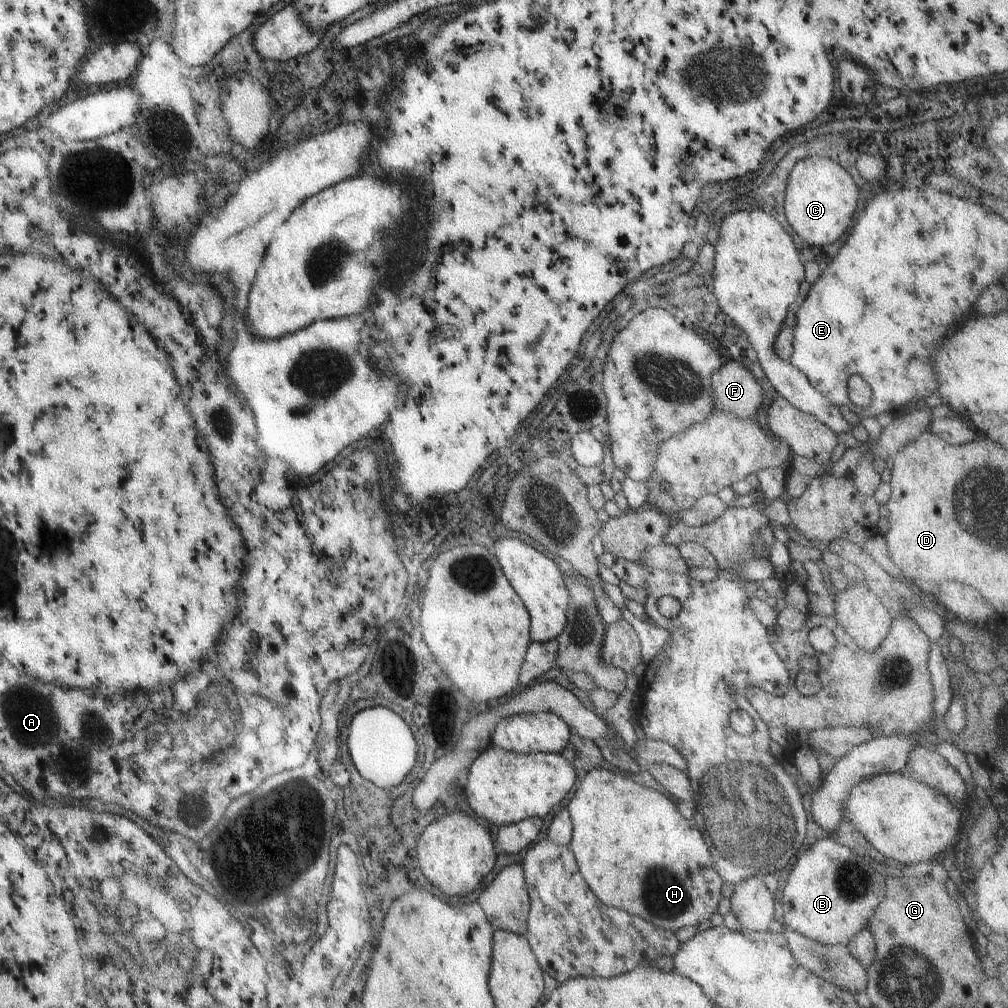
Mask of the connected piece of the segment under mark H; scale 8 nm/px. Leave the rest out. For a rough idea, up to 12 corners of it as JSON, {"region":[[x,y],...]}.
{"region":[[597,767],[566,847],[608,907],[675,931],[722,880],[692,820]]}

